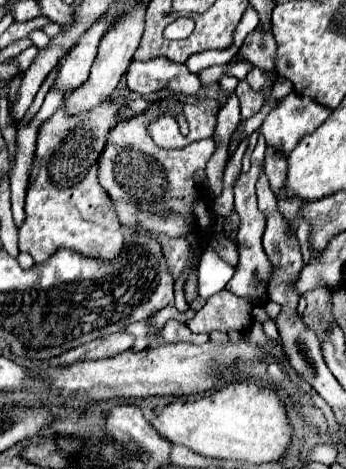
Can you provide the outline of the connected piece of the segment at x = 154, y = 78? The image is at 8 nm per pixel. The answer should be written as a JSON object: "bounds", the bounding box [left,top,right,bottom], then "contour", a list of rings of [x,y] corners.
{"bounds":[127,57,201,95],"contour":[[[155,57],[149,61],[133,61],[127,71],[129,89],[139,95],[157,93],[161,89],[169,89],[177,95],[195,95],[201,87],[197,75],[189,73],[185,65],[173,63],[167,57]]]}

